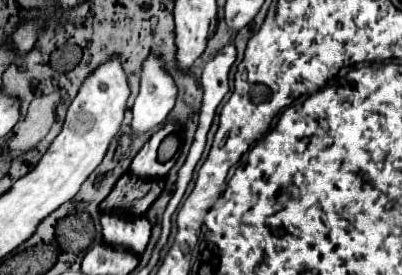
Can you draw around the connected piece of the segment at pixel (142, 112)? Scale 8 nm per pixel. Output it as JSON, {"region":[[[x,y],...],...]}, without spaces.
{"region":[[[150,54],[142,64],[140,74],[140,94],[132,106],[132,128],[136,134],[148,132],[162,124],[174,102],[178,98],[178,86],[164,68],[164,62],[158,54]]]}

